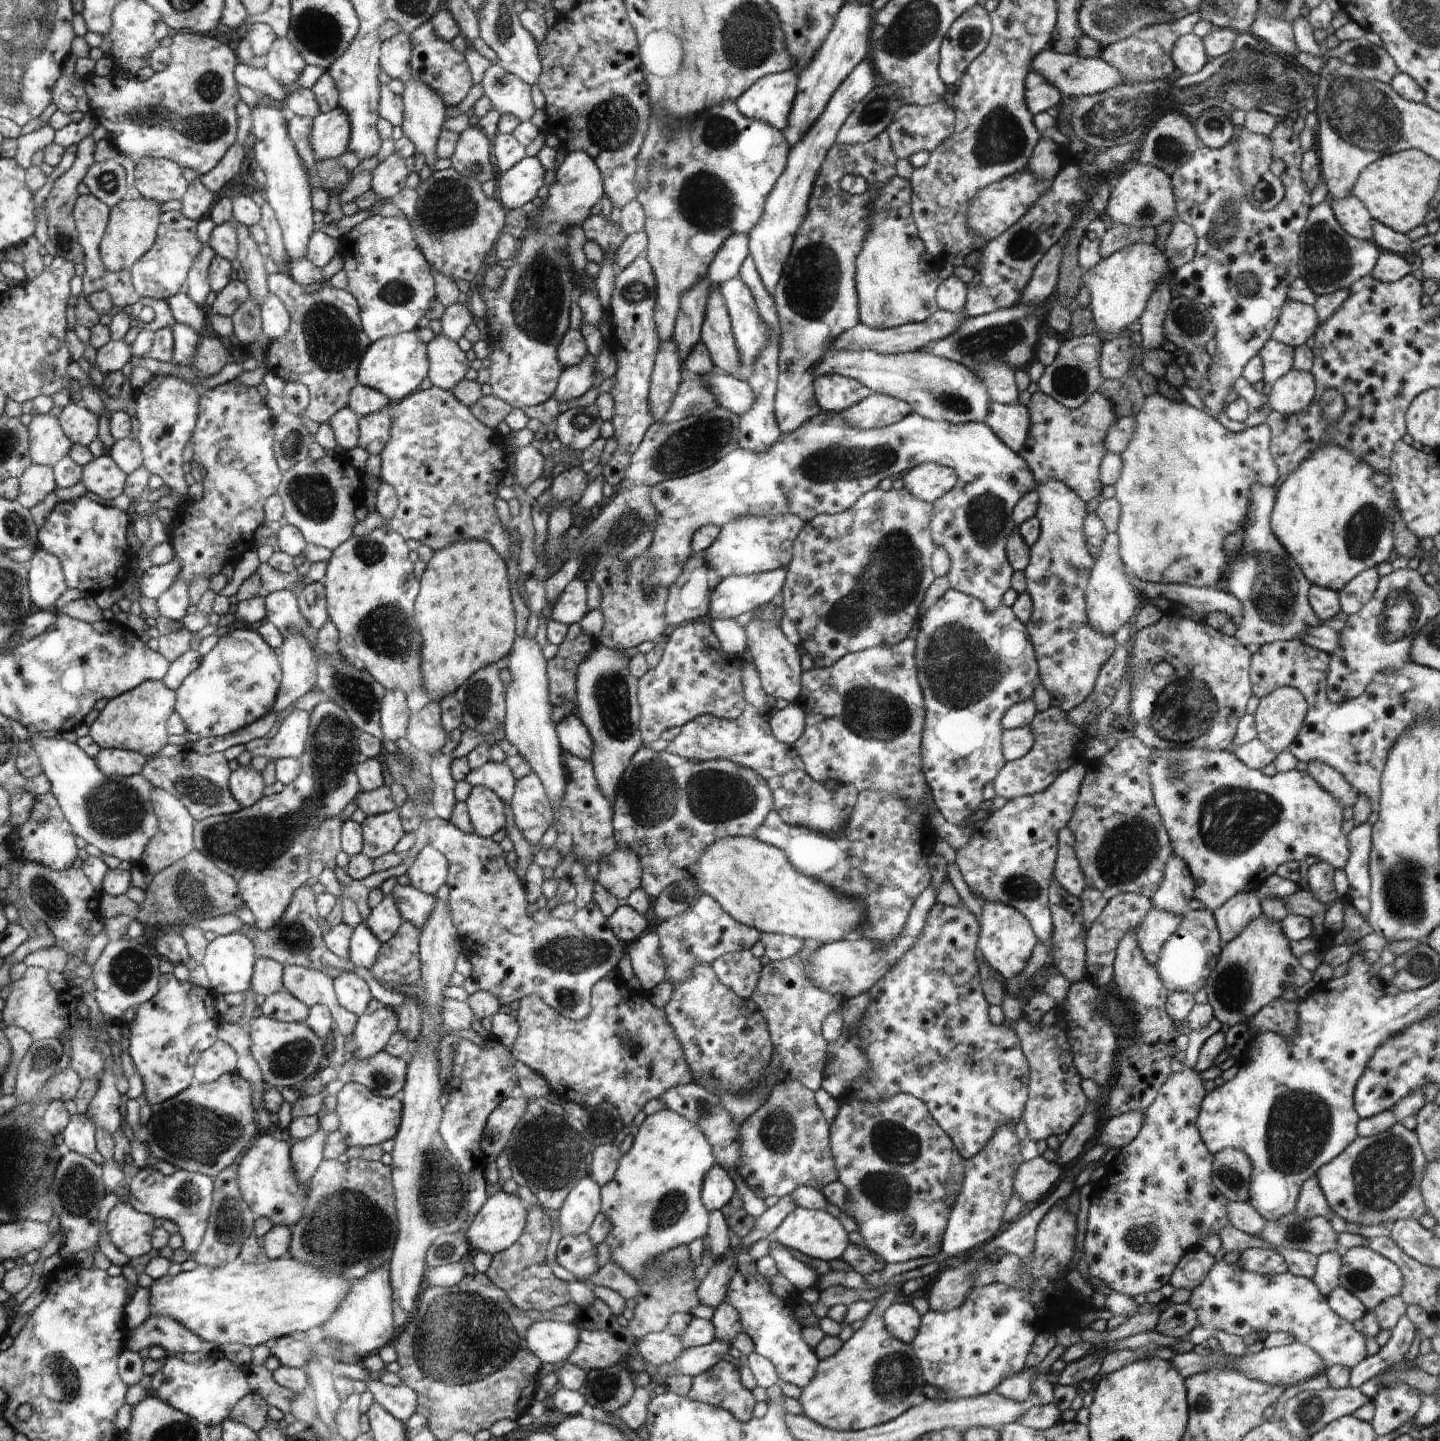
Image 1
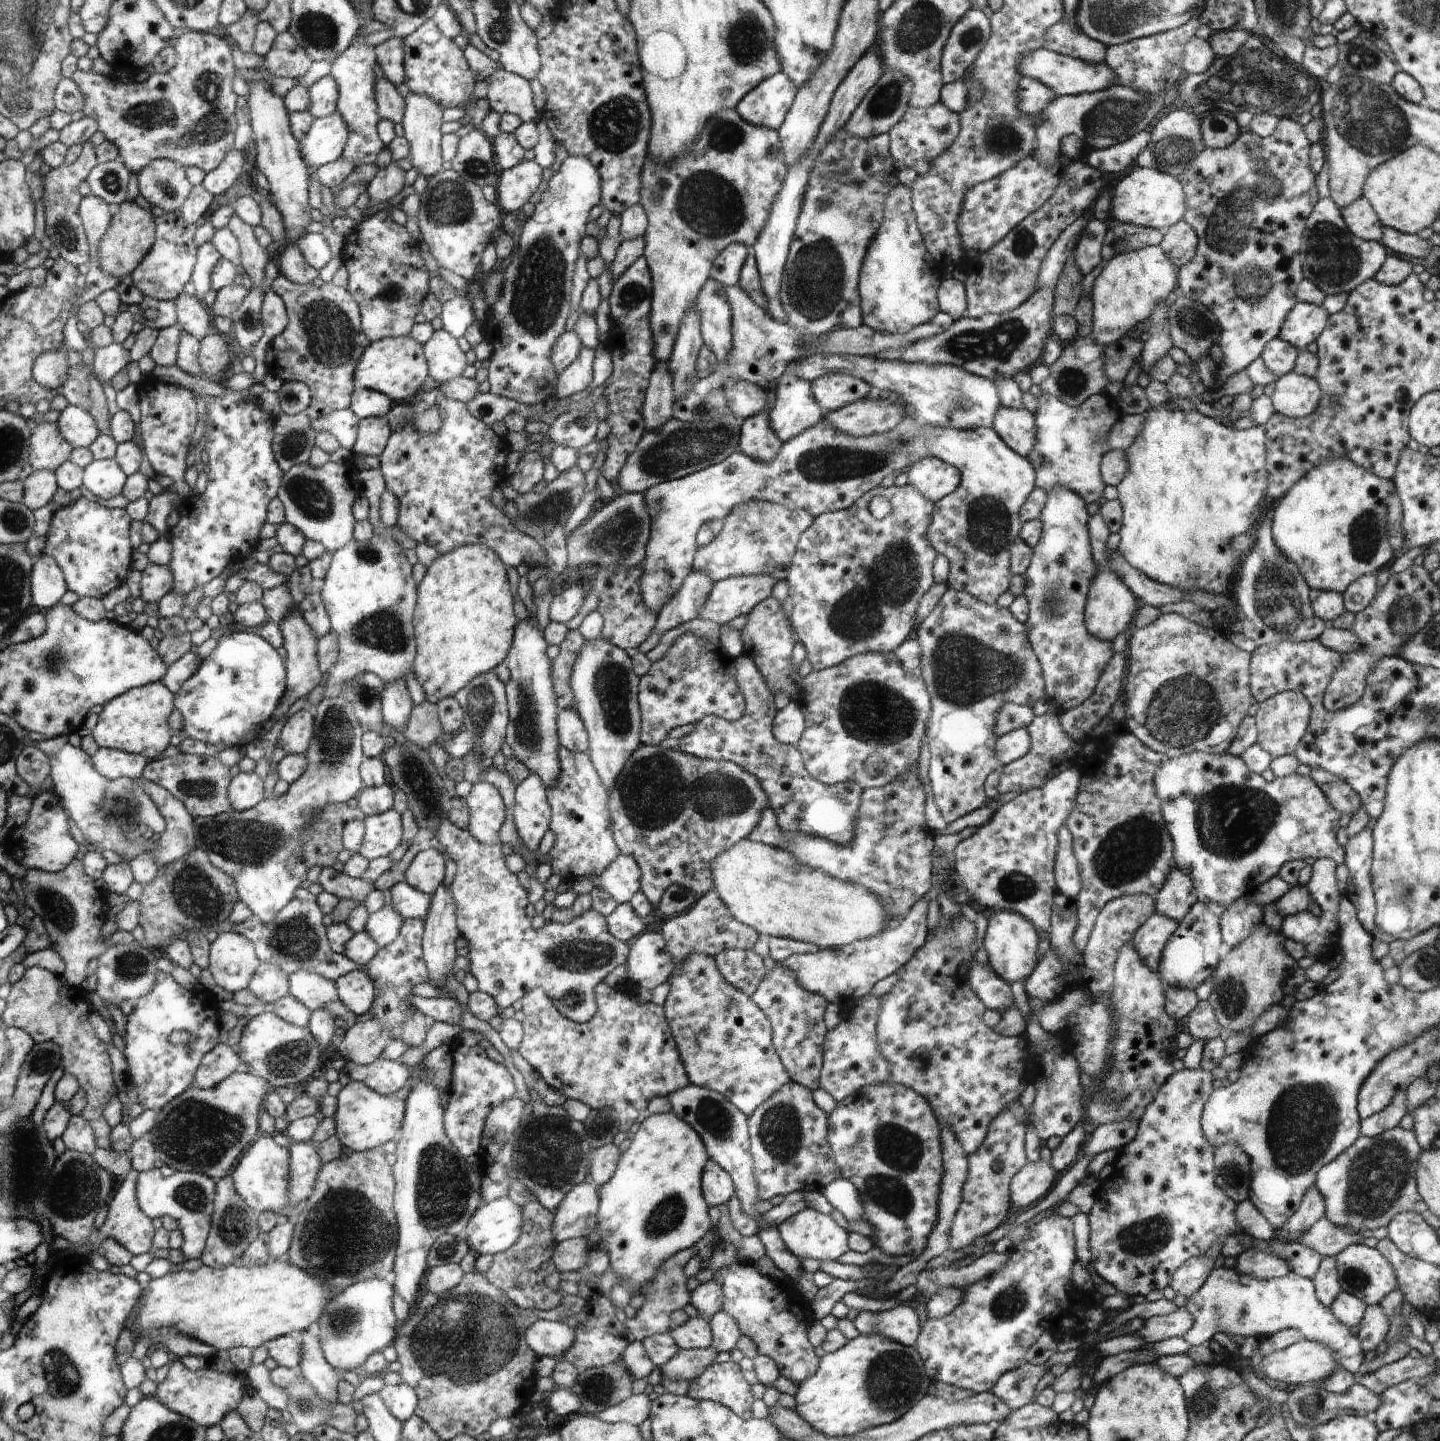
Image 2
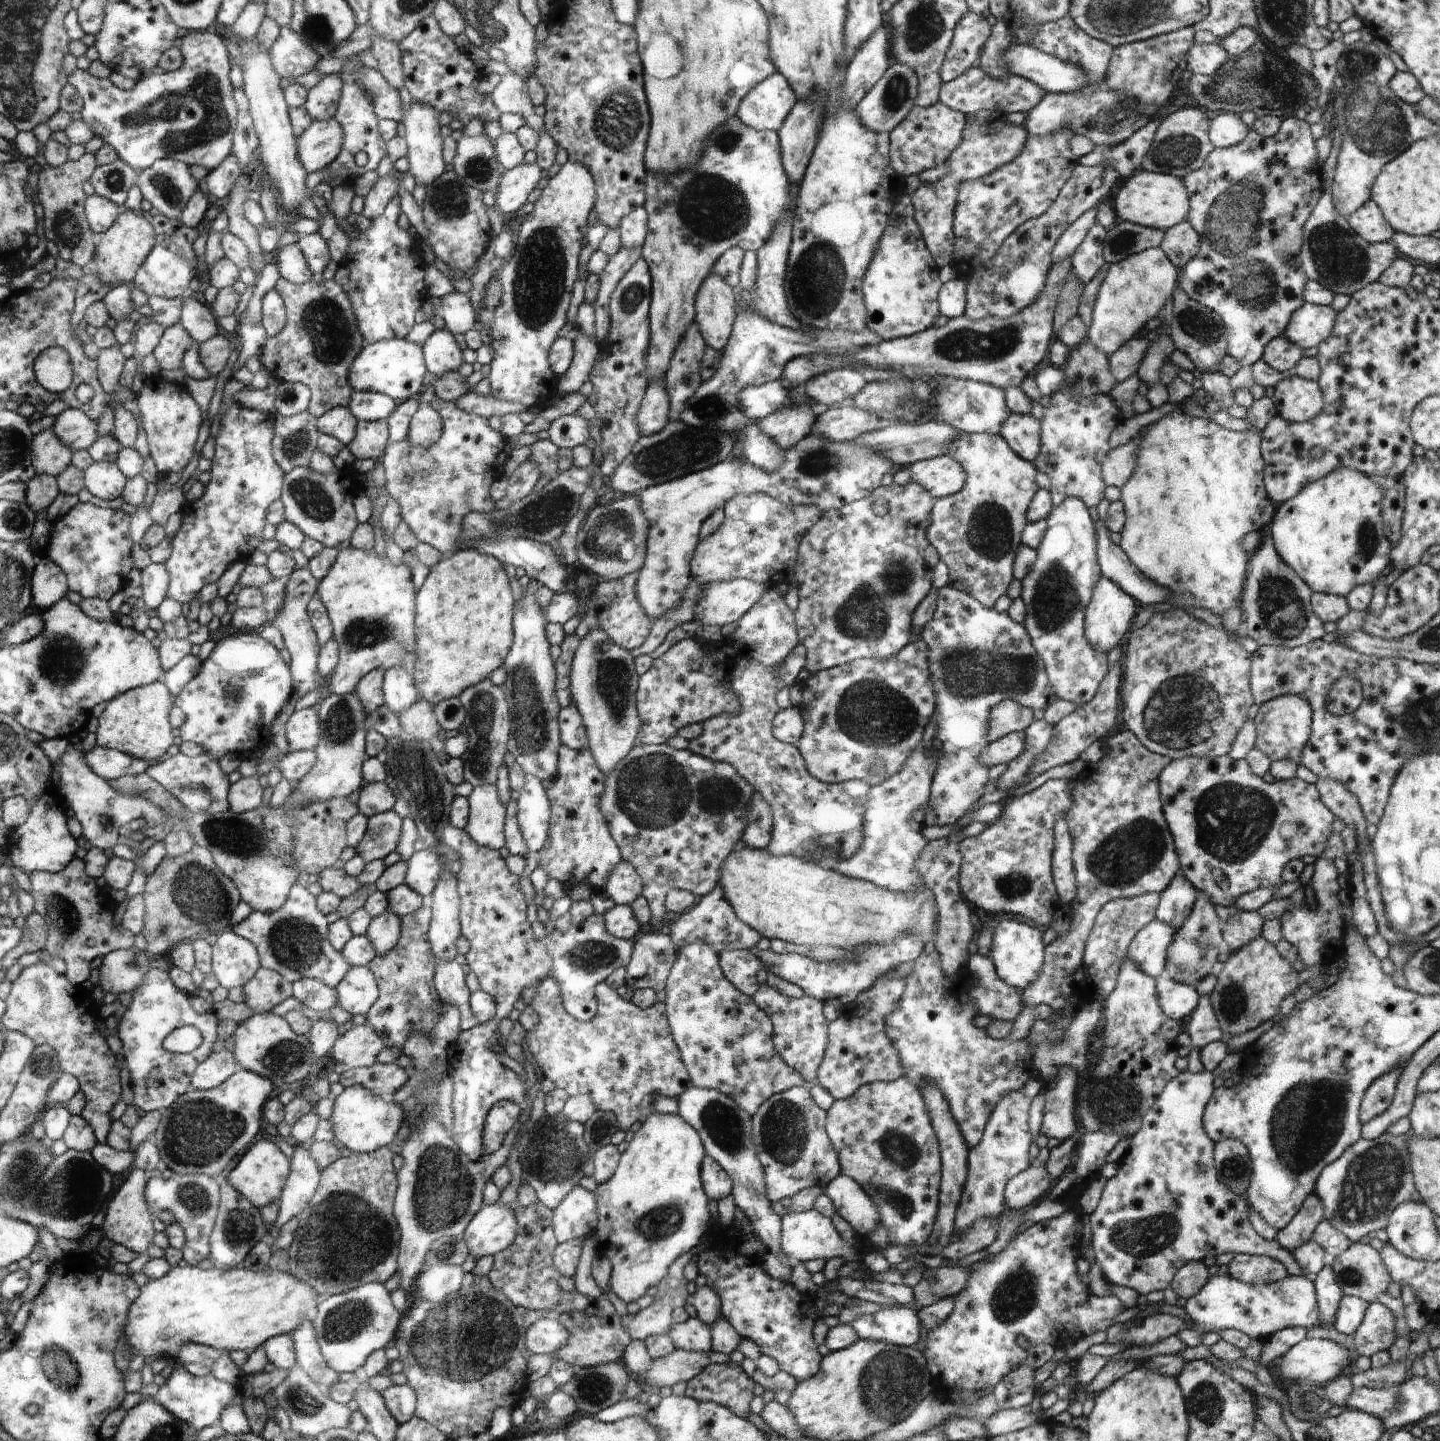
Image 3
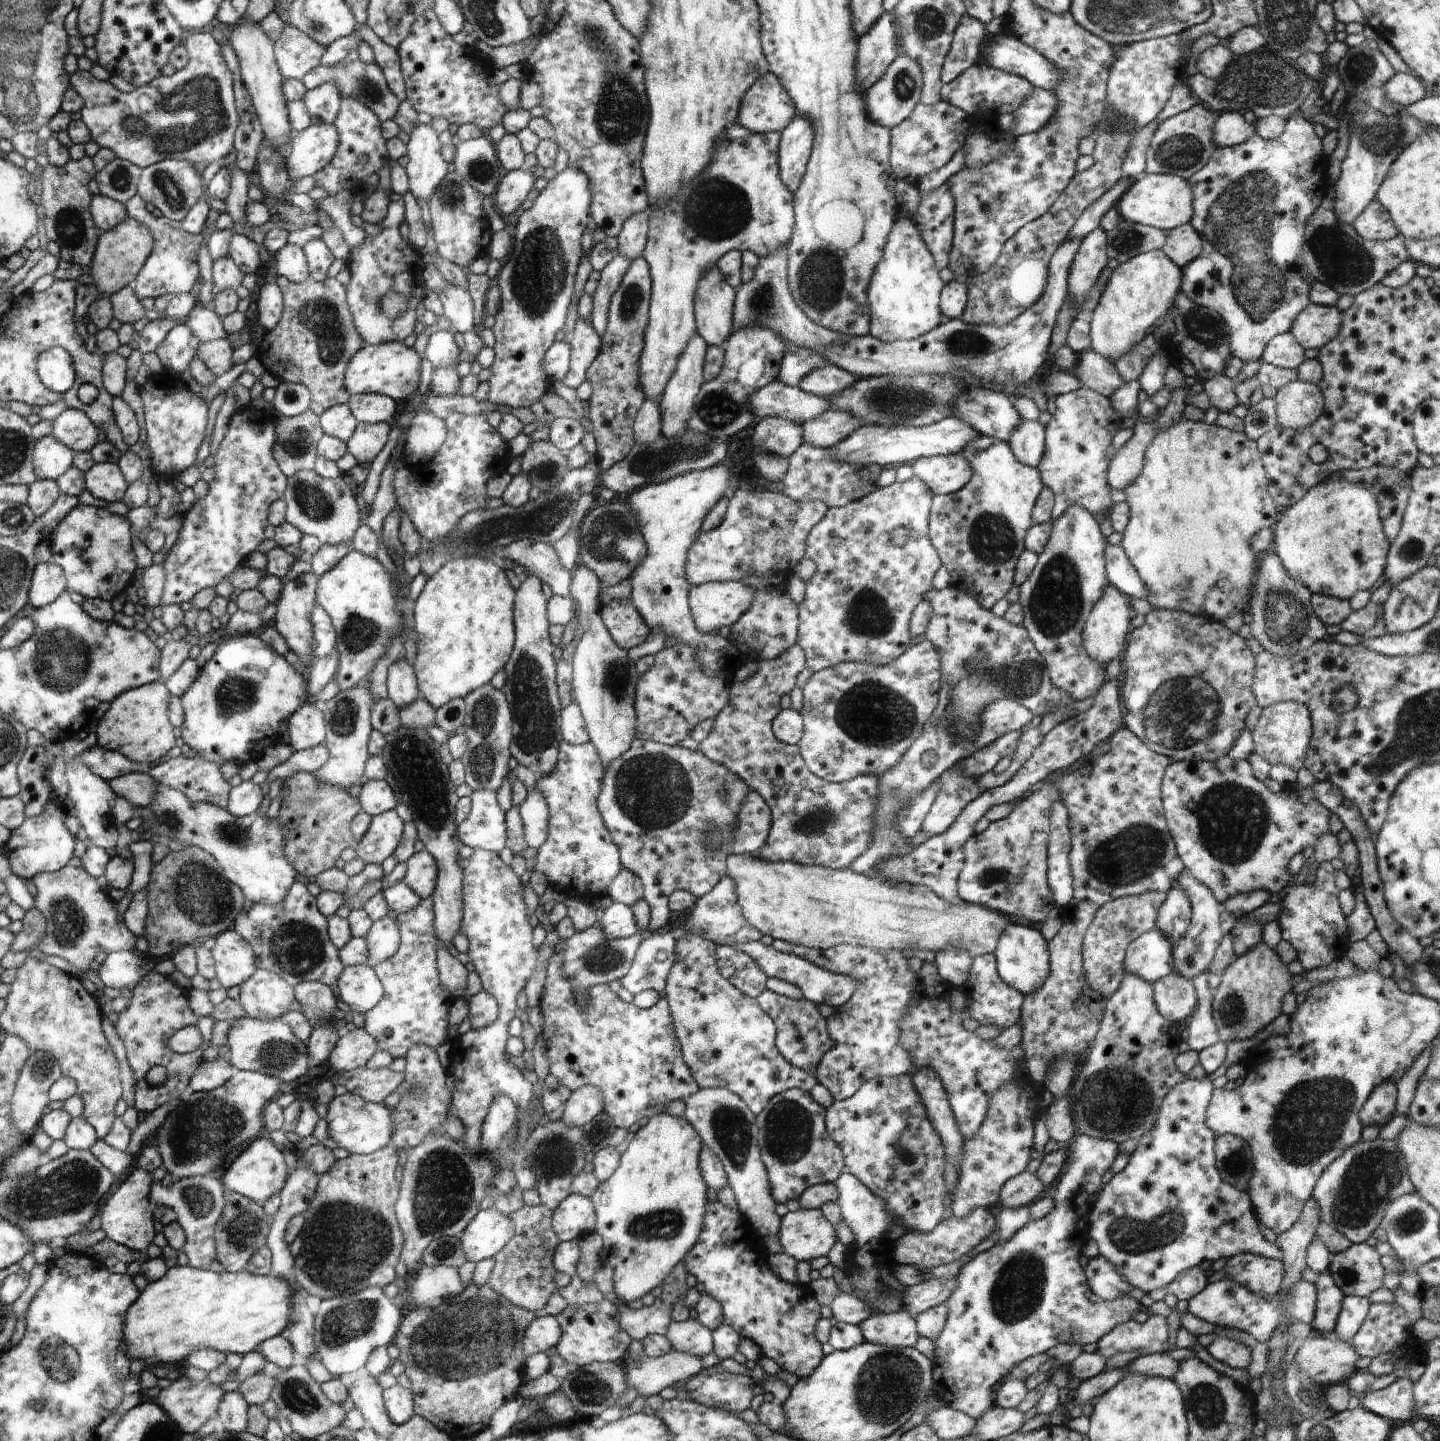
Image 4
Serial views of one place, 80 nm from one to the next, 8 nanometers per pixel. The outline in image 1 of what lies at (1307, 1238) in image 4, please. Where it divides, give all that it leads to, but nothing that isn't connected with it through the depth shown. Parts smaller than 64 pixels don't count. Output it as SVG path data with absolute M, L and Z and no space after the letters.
M1311 1176L1300 1189L1295 1214L1301 1219L1311 1219L1312 1217L1327 1218L1333 1229L1339 1235L1341 1232L1348 1232L1348 1224L1344 1219L1335 1215L1319 1185L1319 1179Z

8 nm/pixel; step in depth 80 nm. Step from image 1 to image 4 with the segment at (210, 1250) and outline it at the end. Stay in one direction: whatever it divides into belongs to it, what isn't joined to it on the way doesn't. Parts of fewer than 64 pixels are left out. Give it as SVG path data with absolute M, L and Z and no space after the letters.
M229 1191L226 1193L226 1199L227 1204L224 1207L222 1218L215 1226L215 1247L218 1261L225 1270L239 1273L245 1270L251 1256L267 1243L273 1217L264 1212L263 1206L258 1206L256 1201L242 1196L240 1193Z

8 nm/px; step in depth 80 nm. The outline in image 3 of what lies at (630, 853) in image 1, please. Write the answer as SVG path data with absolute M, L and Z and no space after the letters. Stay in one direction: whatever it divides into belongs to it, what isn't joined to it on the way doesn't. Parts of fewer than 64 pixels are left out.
M621 860L604 888L616 905L629 905L643 892L643 879L629 862Z

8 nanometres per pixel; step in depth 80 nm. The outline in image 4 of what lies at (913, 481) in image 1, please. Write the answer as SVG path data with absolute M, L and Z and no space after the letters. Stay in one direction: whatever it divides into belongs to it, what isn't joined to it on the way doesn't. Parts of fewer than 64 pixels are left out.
M961 453L916 459L914 476L923 480L936 495L947 495L966 487L974 474L969 460Z

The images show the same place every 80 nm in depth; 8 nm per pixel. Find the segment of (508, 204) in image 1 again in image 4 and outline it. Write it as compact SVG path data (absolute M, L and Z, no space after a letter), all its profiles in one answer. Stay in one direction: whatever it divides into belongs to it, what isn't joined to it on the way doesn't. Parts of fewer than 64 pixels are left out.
M521 169L507 171L493 195L495 210L500 216L516 212L532 188L534 188L534 178L530 171Z

